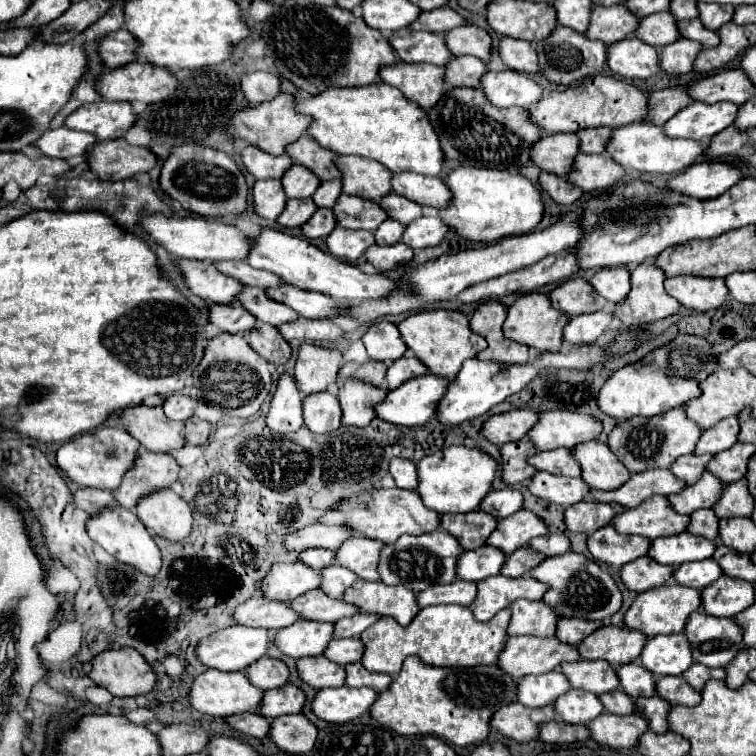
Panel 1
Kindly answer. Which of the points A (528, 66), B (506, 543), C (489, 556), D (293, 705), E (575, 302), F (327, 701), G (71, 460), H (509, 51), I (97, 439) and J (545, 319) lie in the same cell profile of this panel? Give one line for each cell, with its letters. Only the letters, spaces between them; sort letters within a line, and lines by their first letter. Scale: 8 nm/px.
A H
B
C
D
E
F
G I
J

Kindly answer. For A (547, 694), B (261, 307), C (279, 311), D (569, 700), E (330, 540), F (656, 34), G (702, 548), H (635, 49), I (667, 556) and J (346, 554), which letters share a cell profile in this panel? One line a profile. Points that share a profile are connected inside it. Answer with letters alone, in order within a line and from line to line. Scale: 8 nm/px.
A
B C
D
E
F
G I
H
J

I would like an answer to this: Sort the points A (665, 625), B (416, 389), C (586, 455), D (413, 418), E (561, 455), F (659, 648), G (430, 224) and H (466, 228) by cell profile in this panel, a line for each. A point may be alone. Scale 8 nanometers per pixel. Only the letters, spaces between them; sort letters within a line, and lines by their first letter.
A
B D
C
E
F
G
H

